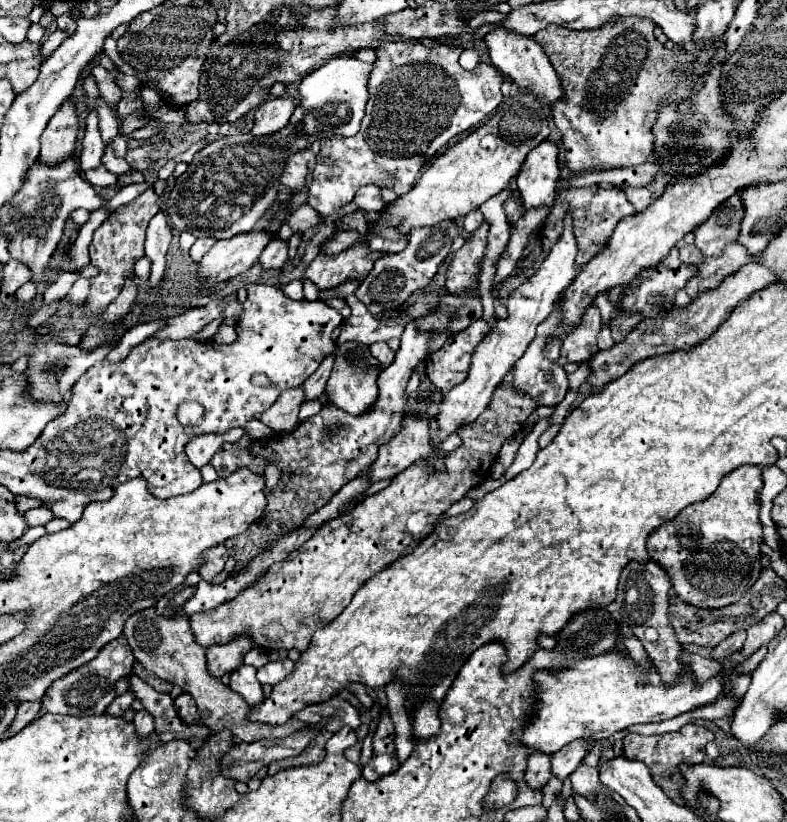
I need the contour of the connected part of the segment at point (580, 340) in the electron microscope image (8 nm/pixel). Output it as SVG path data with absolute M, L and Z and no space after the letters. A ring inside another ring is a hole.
M591 306L583 318L583 326L579 330L573 330L561 346L561 358L559 364L565 366L567 362L585 362L589 360L599 348L597 348L597 334L601 330L601 316L597 306Z

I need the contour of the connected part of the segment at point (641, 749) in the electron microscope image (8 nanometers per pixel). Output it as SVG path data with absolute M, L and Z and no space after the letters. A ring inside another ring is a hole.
M685 724L677 732L661 734L661 736L641 736L641 734L627 734L623 738L623 754L629 760L639 760L645 762L647 768L651 770L651 776L655 782L663 788L663 792L677 804L683 804L679 788L683 786L683 778L677 772L679 764L701 764L705 760L705 746L707 742L713 740L713 732L697 726L697 724Z

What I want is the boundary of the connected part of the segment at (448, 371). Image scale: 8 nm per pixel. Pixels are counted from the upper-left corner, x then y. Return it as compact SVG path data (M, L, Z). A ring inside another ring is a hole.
M477 320L467 330L455 334L453 340L449 340L439 352L435 352L435 360L427 360L427 376L431 378L431 382L443 392L461 384L467 378L475 348L489 332L489 324Z

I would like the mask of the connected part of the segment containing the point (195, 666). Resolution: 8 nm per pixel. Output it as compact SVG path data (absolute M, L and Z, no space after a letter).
M145 608L137 614L133 614L125 622L123 630L125 638L129 640L129 646L133 650L133 656L155 676L181 686L183 692L191 694L197 702L201 724L211 728L213 732L229 729L233 738L239 742L245 742L245 736L263 736L263 738L279 738L279 726L267 726L263 722L247 722L247 702L235 694L229 686L223 686L219 678L211 678L207 674L205 666L205 650L195 644L195 638L189 628L189 618L185 614L177 614L175 618L163 618L155 612L155 608Z

